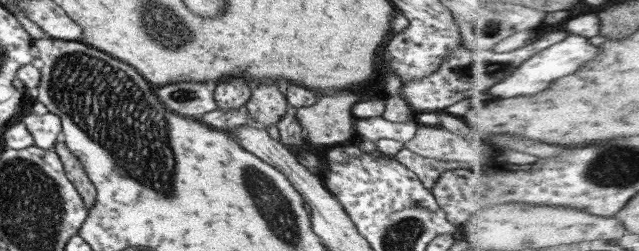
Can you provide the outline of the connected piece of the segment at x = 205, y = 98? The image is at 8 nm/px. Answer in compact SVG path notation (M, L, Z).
M215 82L173 83L157 89L157 97L169 111L177 115L197 115L197 117L215 110L213 99Z

